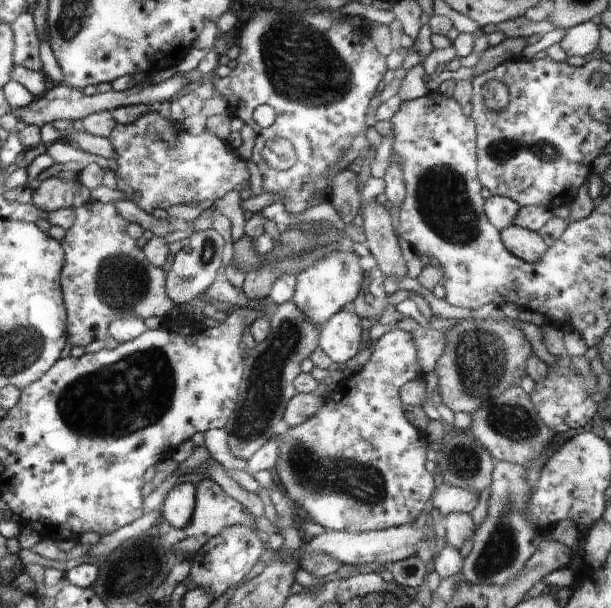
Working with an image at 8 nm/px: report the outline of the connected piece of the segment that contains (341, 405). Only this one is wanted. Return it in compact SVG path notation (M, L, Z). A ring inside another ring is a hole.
M394 328L386 331L376 344L372 345L372 350L373 353L362 370L349 375L340 382L333 393L333 397L327 400L324 407L315 416L296 427L290 427L285 434L280 435L279 457L276 466L279 482L285 488L285 491L297 502L301 513L306 513L311 520L321 524L326 530L361 533L399 527L400 525L413 525L414 520L418 518L418 514L426 510L426 506L435 491L437 476L426 471L424 467L430 448L429 442L426 440L422 430L418 430L408 421L402 411L401 404L403 402L400 400L400 387L408 381L416 379L418 372L425 368L420 363L420 355L418 354L418 346L416 346L414 336L410 331Z

